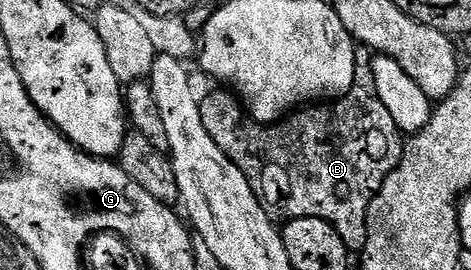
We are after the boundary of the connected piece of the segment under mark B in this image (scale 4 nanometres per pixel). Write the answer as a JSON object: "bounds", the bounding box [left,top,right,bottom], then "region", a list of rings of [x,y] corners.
{"bounds":[201,47,405,254],"region":[[[358,47],[355,78],[346,96],[320,106],[302,107],[276,124],[256,124],[249,119],[240,99],[232,91],[213,92],[201,100],[201,117],[203,126],[207,126],[207,134],[211,134],[219,150],[223,150],[223,154],[227,154],[227,158],[231,158],[231,162],[243,170],[266,214],[277,222],[299,218],[327,220],[353,254],[359,254],[365,248],[367,210],[373,197],[385,179],[397,169],[405,152],[403,134],[395,126],[395,118],[387,114],[387,106],[383,106],[375,90],[373,58],[374,53],[368,48]]]}

